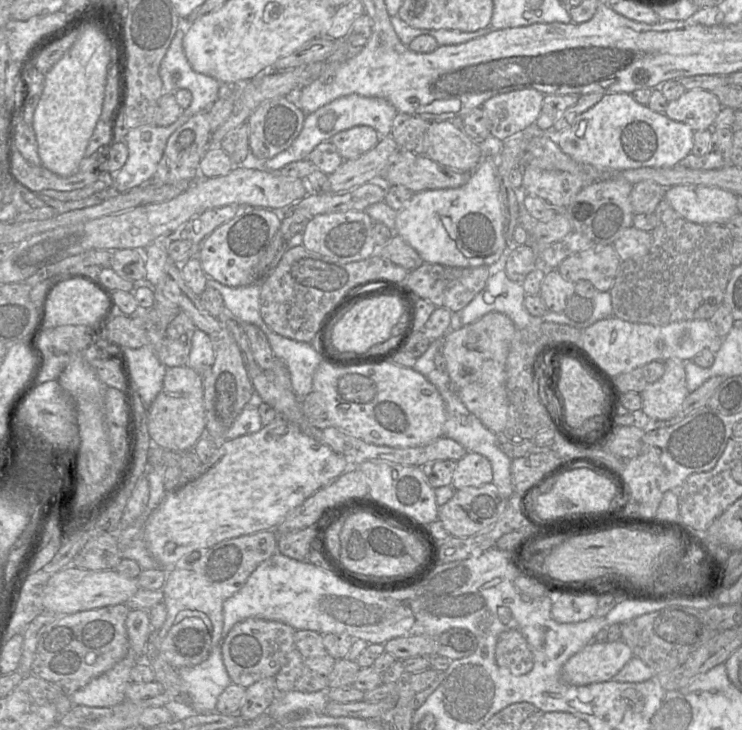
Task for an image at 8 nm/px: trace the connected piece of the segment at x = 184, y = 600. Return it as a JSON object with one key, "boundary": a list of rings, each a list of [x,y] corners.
{"boundary":[[[274,530],[260,531],[222,541],[208,549],[184,555],[172,568],[164,568],[167,578],[163,588],[163,604],[167,617],[158,632],[159,652],[176,669],[193,667],[204,662],[220,642],[223,630],[223,603],[245,584],[257,566],[277,553],[278,535]]]}

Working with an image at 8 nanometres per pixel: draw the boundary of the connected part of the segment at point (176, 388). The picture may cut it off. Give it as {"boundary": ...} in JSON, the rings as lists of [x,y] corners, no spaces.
{"boundary":[[[187,365],[167,368],[162,389],[148,409],[147,429],[150,438],[164,449],[183,452],[193,449],[205,434],[205,426],[202,376]]]}

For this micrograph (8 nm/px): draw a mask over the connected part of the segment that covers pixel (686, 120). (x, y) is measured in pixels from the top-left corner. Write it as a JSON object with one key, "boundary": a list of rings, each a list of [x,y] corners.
{"boundary":[[[692,89],[670,101],[664,114],[696,132],[709,129],[721,109],[721,103],[711,91]]]}

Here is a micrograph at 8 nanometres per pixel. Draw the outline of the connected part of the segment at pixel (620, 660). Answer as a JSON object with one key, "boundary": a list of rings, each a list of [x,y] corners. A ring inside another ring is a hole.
{"boundary":[[[622,640],[591,642],[564,664],[562,679],[575,686],[609,681],[632,657],[632,650]]]}

